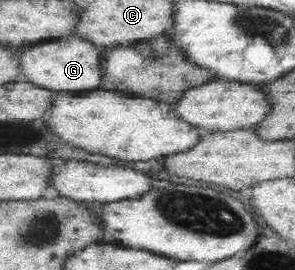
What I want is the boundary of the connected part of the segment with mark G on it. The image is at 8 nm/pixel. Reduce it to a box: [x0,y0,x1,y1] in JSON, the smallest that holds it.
[19,36,103,92]

